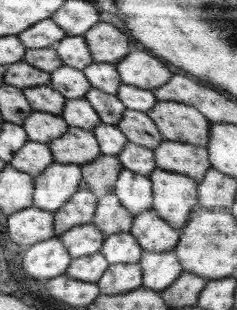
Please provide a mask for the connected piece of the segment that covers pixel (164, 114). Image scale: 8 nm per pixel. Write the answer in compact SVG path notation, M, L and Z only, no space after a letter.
M158 100L147 113L155 121L164 139L203 147L210 143L212 123L195 106Z

